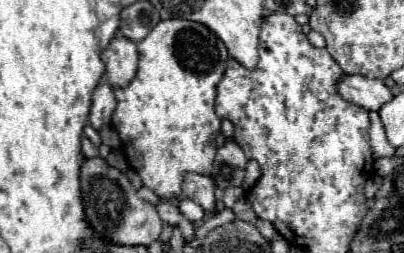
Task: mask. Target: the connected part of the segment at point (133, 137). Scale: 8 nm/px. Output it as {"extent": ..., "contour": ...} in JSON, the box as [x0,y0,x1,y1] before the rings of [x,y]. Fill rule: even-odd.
{"extent":[113,18,229,200],"contour":[[[171,18],[171,20],[161,20],[145,40],[141,40],[137,44],[139,48],[139,70],[137,70],[137,76],[133,78],[133,82],[127,86],[127,88],[119,88],[115,90],[115,96],[117,96],[117,108],[113,112],[113,128],[119,132],[119,138],[123,142],[123,148],[125,148],[125,154],[129,158],[129,164],[137,170],[137,174],[141,176],[143,180],[143,186],[151,188],[159,198],[163,200],[171,200],[171,198],[177,198],[181,194],[181,182],[183,182],[183,174],[185,172],[197,172],[197,174],[211,174],[211,166],[213,166],[213,158],[215,158],[215,134],[219,132],[219,126],[221,126],[221,120],[219,116],[215,114],[215,88],[219,84],[219,80],[223,78],[223,72],[225,72],[225,64],[227,64],[227,58],[229,58],[229,52],[225,48],[225,44],[203,24],[199,22],[191,22],[191,20],[181,20],[181,18]]]}

